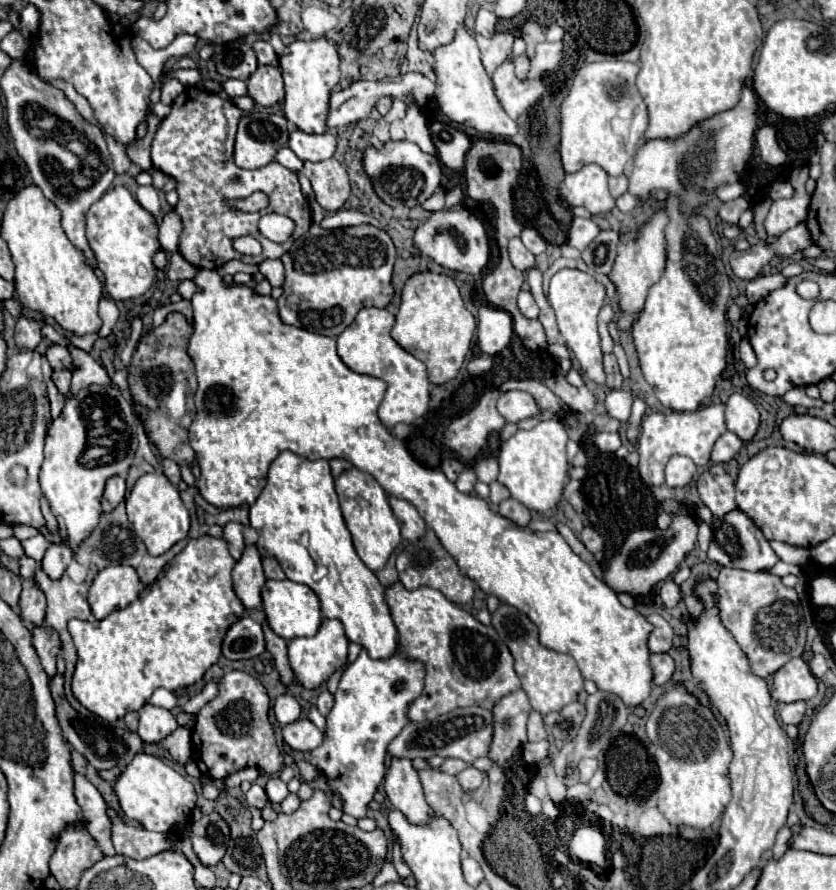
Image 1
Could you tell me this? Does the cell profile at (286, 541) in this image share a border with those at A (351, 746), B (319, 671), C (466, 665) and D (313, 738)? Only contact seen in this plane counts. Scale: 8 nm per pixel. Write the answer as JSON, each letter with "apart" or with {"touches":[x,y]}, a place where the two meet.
{"A":{"touches":[379,658]},"B":{"touches":[341,625]},"C":{"touches":[391,617]},"D":"apart"}

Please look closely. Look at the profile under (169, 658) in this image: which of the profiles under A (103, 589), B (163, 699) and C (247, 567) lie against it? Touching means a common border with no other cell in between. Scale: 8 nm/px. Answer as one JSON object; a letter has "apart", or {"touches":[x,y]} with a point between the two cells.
{"A":{"touches":[122,607]},"B":{"touches":[161,687]},"C":{"touches":[233,588]}}

